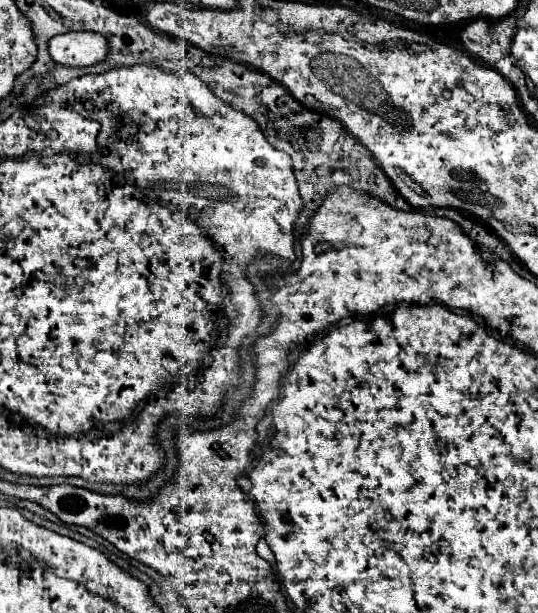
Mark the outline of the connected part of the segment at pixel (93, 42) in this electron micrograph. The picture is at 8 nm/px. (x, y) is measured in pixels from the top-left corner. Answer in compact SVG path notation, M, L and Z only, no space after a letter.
M67 32L49 40L49 54L65 66L87 66L105 58L107 40L95 32Z

